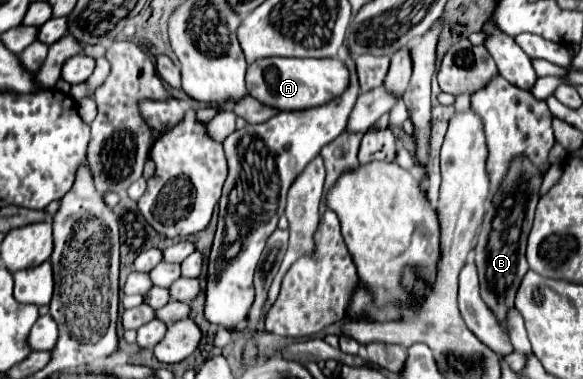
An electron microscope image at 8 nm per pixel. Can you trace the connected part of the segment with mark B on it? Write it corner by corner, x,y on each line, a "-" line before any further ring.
522,157
516,159
502,187
494,195
490,209
484,215
474,261
480,275
480,295
484,303
494,311
494,315
500,319
500,323
504,323
506,311
514,305
516,289
520,287
522,277
528,271
524,253
526,253
526,239
534,221
534,209
538,203
540,183
542,179
536,173
536,167
528,159
522,159

